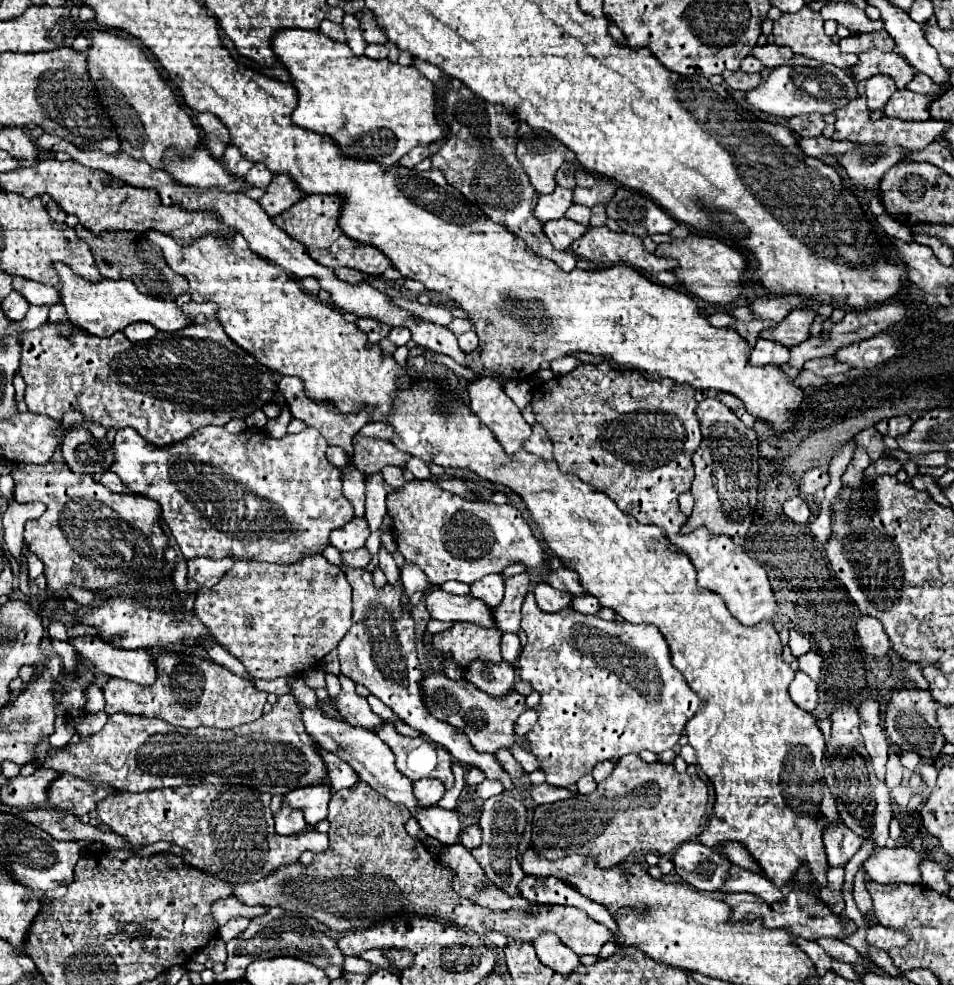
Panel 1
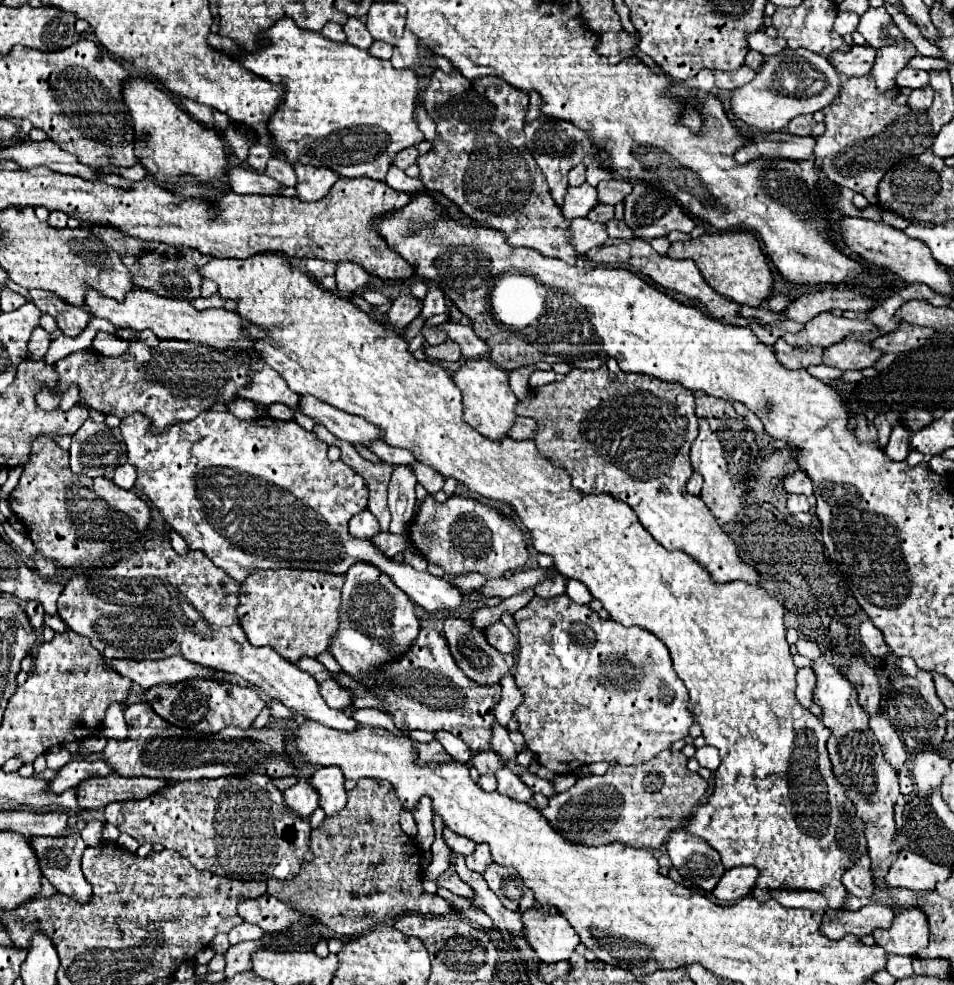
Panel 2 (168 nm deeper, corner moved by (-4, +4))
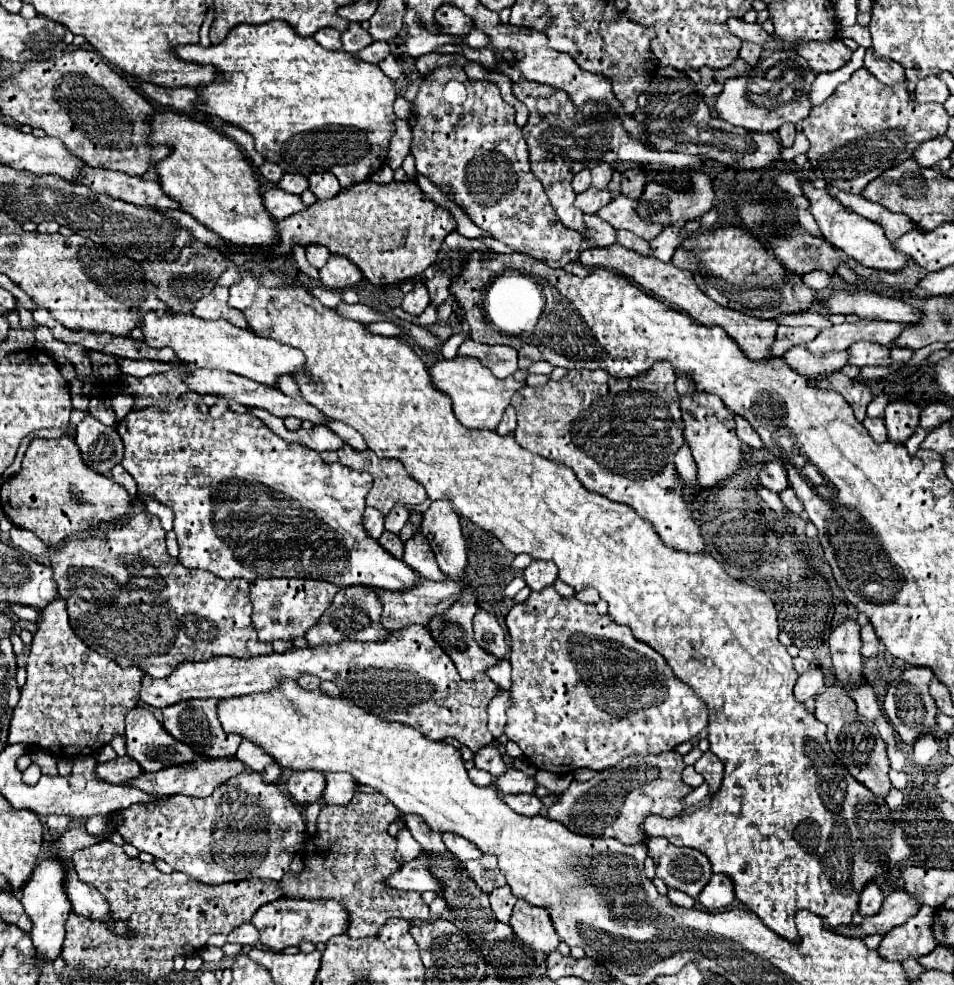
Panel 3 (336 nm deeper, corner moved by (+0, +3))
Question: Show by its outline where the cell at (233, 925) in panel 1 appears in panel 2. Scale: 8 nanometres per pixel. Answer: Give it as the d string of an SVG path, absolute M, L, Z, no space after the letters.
M242 922L240 926L232 928L232 932L228 934L230 938L230 944L238 944L242 940L262 940L264 932L260 926L254 926L254 924L248 924L248 922Z

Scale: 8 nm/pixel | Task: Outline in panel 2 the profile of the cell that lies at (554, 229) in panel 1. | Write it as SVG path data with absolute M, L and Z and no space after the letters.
M574 218L570 224L570 232L572 244L580 256L584 256L590 248L604 246L604 242L608 240L606 226L600 222L592 222L588 218Z

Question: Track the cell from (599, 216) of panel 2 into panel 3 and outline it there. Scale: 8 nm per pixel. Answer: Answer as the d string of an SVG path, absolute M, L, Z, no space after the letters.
M624 195L616 197L612 203L608 203L604 209L600 209L596 215L604 221L608 221L614 229L628 229L632 233L636 233L638 237L650 241L654 239L662 227L656 225L656 223L650 223L650 221L644 221L636 215L634 211L636 207L636 201L634 199L628 199Z

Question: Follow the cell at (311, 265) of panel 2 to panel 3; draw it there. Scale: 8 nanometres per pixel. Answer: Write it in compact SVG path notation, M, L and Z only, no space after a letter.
M310 245L310 247L306 249L306 259L308 259L308 263L310 263L312 267L322 269L322 267L326 265L326 261L330 259L330 253L328 253L328 249L324 249L324 247L320 247L320 245Z

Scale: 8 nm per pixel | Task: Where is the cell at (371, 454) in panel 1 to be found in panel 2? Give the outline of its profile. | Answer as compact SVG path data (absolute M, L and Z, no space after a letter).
M300 396L298 412L312 418L316 424L322 424L334 436L338 436L340 440L346 440L350 444L368 446L370 440L380 438L380 430L374 424L360 420L360 416L352 416L338 408L330 408L328 404L316 400L314 396Z

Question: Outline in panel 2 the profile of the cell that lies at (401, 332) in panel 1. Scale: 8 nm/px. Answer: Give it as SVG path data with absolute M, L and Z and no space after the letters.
M430 288L428 294L426 294L426 298L424 298L424 308L422 308L420 316L430 318L430 316L442 314L442 312L446 312L446 300L444 300L444 294L442 294L442 290Z

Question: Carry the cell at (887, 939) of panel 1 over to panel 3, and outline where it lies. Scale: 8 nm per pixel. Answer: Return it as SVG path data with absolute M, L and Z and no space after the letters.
M922 905L916 915L912 915L904 925L898 925L888 935L882 937L878 953L886 961L902 961L902 959L918 959L936 949L936 939L932 935L932 919L934 909Z

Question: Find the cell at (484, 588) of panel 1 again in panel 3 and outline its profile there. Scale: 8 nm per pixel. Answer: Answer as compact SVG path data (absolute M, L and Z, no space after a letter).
M416 533L414 537L410 537L404 543L404 557L402 561L406 561L412 569L416 569L416 573L422 579L430 579L430 581L450 581L448 575L444 575L440 571L440 567L436 565L432 547L428 545L428 539L422 533Z

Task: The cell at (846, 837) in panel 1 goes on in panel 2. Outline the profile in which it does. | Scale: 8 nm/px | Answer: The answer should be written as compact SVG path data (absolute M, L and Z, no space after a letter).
M862 856L854 868L844 874L844 886L852 896L870 898L874 892L874 878L870 868L870 856Z

